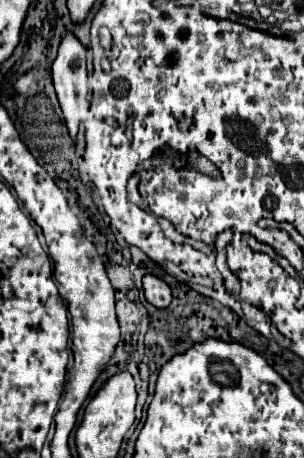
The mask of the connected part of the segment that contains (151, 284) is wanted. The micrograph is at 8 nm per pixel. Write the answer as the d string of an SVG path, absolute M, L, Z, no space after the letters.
M153 274L143 276L143 292L145 300L157 308L167 308L171 304L171 288L167 286L167 282Z

